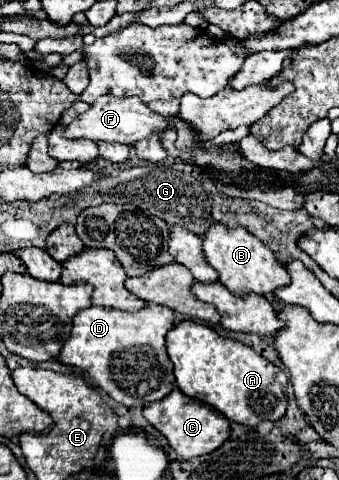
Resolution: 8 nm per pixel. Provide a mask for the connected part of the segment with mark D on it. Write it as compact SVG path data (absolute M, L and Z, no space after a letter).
M147 304L135 314L89 306L75 314L69 340L59 352L63 364L89 374L91 384L105 390L115 402L125 406L147 406L167 396L173 386L173 364L167 356L165 334L171 330L175 314L167 306Z

